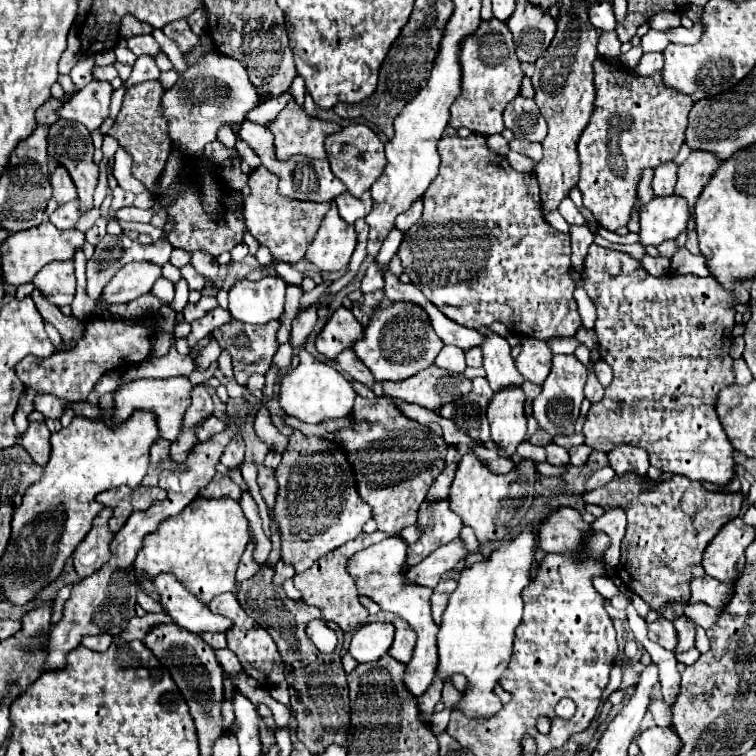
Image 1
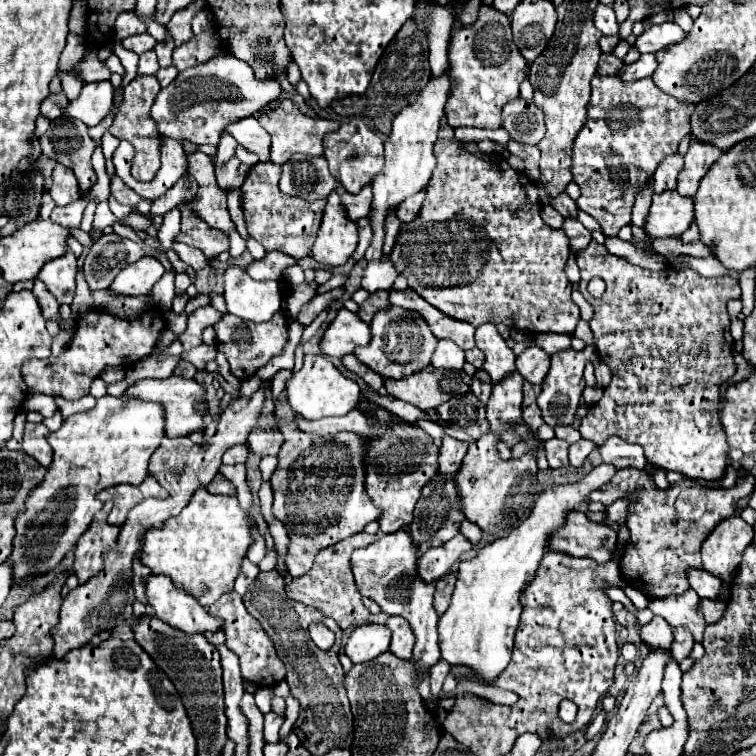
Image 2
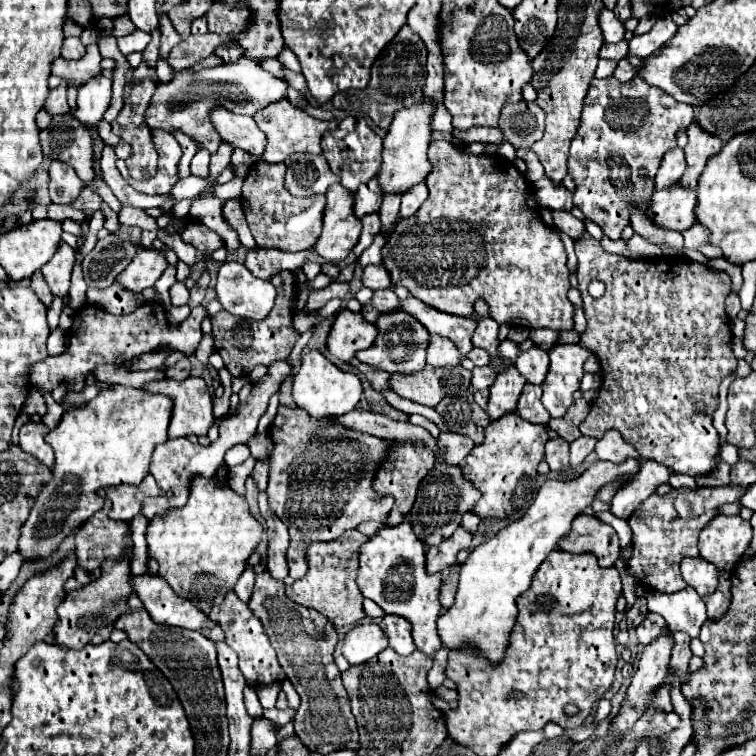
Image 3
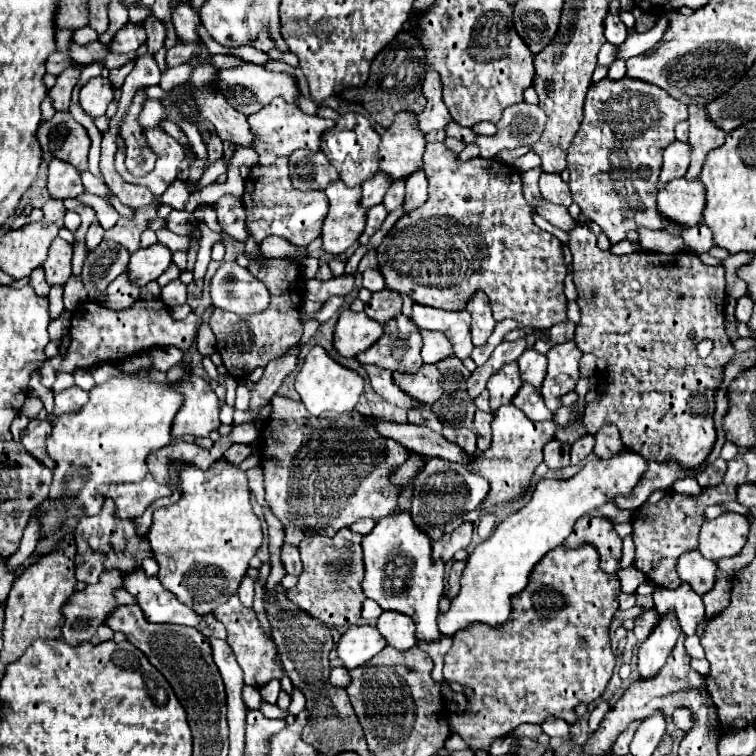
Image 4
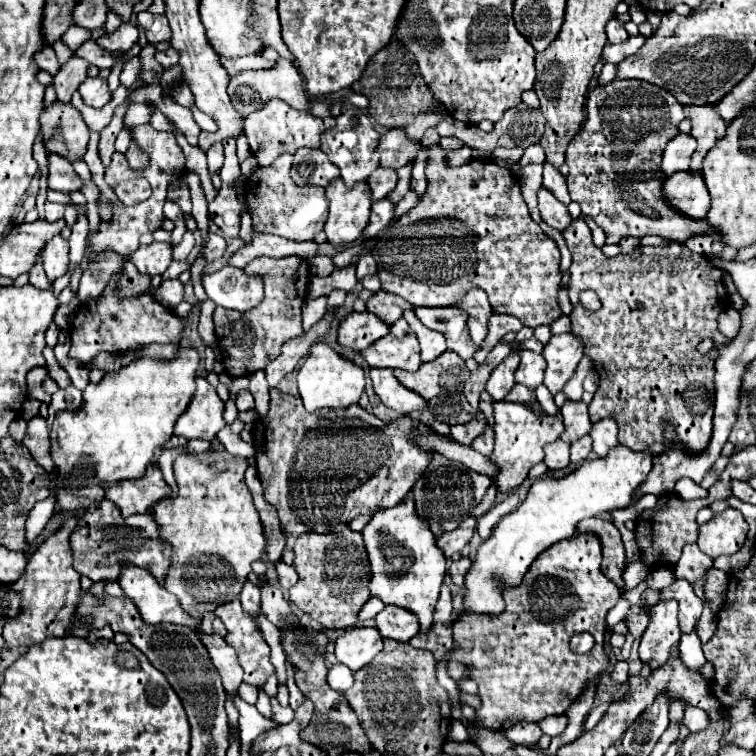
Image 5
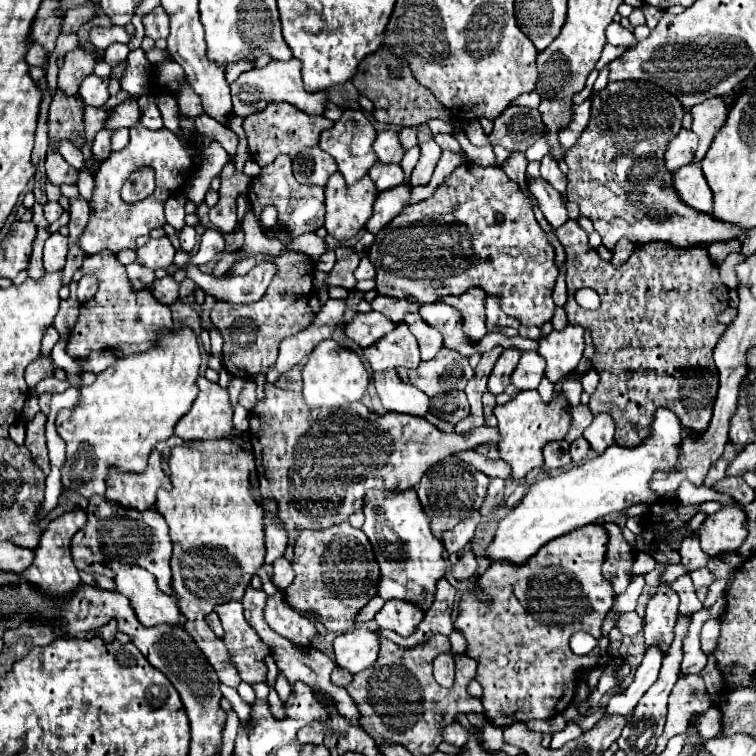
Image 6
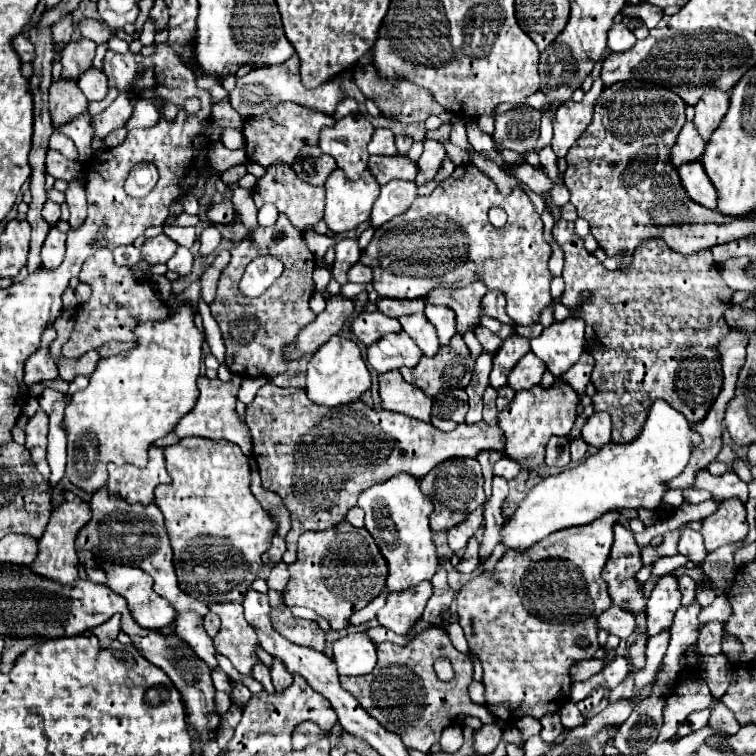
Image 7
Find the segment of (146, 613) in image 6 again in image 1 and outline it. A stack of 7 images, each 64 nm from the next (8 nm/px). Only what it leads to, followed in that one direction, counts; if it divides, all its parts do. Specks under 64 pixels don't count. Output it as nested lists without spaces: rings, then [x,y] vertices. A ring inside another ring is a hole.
[[[158,574],[152,580],[158,602],[178,626],[192,634],[204,634],[204,632],[226,632],[232,622],[224,616],[216,616],[208,610],[208,606],[200,604],[196,596],[192,596],[172,574]]]

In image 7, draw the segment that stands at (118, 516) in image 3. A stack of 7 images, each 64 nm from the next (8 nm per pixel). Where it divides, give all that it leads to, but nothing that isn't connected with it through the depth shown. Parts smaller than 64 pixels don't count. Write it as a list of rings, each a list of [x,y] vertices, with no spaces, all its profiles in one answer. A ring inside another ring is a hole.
[[[150,446],[148,464],[144,468],[136,468],[132,464],[122,464],[120,468],[116,464],[108,464],[108,490],[112,494],[120,494],[128,504],[150,504],[154,500],[154,488],[158,484],[170,484],[170,476],[164,468],[164,456],[158,446]]]

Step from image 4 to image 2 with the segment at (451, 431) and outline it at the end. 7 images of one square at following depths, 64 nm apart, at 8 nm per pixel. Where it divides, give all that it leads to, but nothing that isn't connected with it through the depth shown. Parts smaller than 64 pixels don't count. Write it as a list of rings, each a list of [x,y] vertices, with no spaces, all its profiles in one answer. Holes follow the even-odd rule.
[[[444,436],[442,440],[442,446],[440,446],[440,456],[438,456],[438,462],[440,462],[440,470],[446,474],[454,474],[458,468],[460,468],[460,462],[468,450],[470,442],[462,442],[462,440],[456,440],[456,438],[450,438],[450,436]]]

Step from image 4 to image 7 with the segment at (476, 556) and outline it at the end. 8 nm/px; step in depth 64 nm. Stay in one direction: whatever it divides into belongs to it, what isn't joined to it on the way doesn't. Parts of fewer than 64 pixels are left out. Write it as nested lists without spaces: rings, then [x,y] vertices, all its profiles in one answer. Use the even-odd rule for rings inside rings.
[[[656,400],[656,402],[652,402],[646,424],[644,424],[642,432],[636,436],[636,440],[632,440],[628,444],[610,442],[604,448],[600,448],[596,454],[592,454],[590,458],[582,460],[578,466],[568,468],[556,476],[548,476],[540,484],[536,484],[528,492],[528,496],[520,502],[516,514],[504,524],[502,542],[508,548],[526,550],[556,530],[562,530],[568,526],[590,524],[592,520],[600,518],[604,512],[610,512],[614,508],[622,508],[622,510],[624,508],[650,508],[650,510],[656,510],[662,502],[662,496],[670,490],[668,482],[684,470],[684,466],[688,464],[688,460],[692,456],[692,450],[698,444],[700,444],[700,434],[690,428],[690,422],[684,418],[684,414],[680,414],[668,402]]]

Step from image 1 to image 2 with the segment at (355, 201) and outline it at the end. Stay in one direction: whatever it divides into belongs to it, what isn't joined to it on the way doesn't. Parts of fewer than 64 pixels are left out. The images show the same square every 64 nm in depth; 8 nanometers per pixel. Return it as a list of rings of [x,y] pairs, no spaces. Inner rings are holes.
[[[364,186],[360,194],[344,194],[342,204],[346,206],[346,214],[350,220],[358,220],[370,214],[372,210],[372,186]]]

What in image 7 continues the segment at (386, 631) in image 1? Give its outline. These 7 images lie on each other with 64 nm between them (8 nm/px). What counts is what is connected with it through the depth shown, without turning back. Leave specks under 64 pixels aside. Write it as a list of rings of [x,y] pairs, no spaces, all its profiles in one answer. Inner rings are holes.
[[[354,632],[334,642],[332,660],[336,662],[340,676],[370,674],[376,666],[376,648],[366,634]]]

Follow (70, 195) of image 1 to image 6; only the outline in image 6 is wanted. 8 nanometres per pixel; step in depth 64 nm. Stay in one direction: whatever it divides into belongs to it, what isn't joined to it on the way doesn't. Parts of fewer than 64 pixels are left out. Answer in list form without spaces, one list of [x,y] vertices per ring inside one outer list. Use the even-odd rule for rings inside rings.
[[[48,152],[46,156],[46,176],[52,184],[76,184],[78,170],[70,166],[58,152]]]

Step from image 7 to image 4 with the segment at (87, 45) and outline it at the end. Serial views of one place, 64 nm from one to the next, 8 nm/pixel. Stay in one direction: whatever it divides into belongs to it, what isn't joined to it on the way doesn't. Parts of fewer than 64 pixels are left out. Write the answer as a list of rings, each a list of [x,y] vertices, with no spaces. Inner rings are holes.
[[[70,66],[60,76],[56,76],[56,84],[50,90],[50,96],[54,100],[54,108],[56,110],[68,110],[68,106],[70,106],[70,94],[72,94],[72,88],[80,80],[80,72],[82,72],[82,68]]]

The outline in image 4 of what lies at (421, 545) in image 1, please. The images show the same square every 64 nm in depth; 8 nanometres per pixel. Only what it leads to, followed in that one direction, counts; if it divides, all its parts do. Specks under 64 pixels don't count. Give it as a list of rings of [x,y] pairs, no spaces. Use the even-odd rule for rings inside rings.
[[[430,458],[422,468],[422,474],[414,482],[412,490],[412,518],[418,528],[422,528],[432,540],[440,540],[444,534],[452,532],[462,522],[462,514],[474,510],[488,494],[488,482],[478,474],[472,474],[462,464],[452,464],[448,460]]]

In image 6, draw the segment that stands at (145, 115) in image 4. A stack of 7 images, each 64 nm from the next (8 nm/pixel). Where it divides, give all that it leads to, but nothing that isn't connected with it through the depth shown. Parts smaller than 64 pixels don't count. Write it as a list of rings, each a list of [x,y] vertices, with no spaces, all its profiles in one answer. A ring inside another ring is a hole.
[[[126,100],[114,108],[108,110],[108,118],[104,122],[106,130],[118,130],[118,128],[132,128],[140,118],[140,110],[136,100]]]

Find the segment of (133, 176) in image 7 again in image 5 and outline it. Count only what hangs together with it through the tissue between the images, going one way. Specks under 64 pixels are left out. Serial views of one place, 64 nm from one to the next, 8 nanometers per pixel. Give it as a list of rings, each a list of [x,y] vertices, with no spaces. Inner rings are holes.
[[[145,177],[125,181],[116,186],[116,196],[126,206],[132,206],[132,204],[146,200],[150,196],[150,192],[152,192],[152,188]]]

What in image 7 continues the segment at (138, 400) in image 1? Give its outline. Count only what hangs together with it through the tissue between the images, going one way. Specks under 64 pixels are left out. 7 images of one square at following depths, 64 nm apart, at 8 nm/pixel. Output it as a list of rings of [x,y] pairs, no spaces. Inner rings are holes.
[[[232,374],[232,378],[228,382],[222,382],[220,378],[206,378],[206,376],[200,376],[198,378],[198,390],[200,390],[200,396],[198,396],[198,402],[196,406],[192,408],[192,412],[188,412],[178,424],[176,424],[176,434],[180,438],[186,438],[186,436],[202,436],[202,438],[210,438],[210,440],[228,440],[236,446],[242,448],[244,454],[252,454],[252,436],[250,436],[250,430],[246,426],[246,422],[240,420],[240,416],[236,414],[236,394],[240,390],[240,384],[242,384],[242,378],[238,378],[236,374]]]

